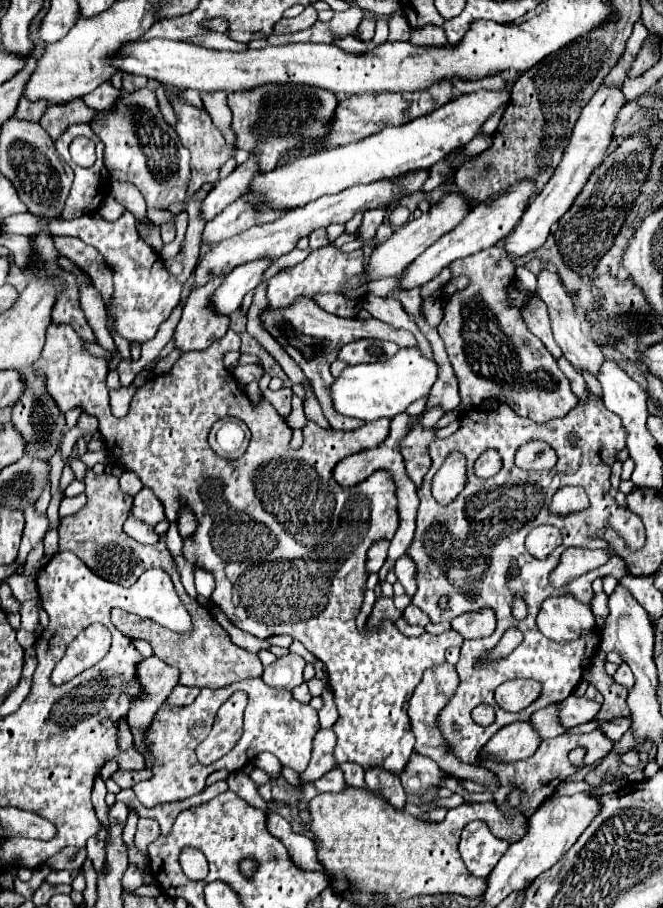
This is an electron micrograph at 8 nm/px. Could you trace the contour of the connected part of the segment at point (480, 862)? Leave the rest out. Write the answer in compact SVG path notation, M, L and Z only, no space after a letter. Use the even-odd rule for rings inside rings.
M470 821L462 829L460 855L466 869L474 877L486 879L492 865L500 861L500 857L506 853L508 847L510 841L494 837L484 821Z

